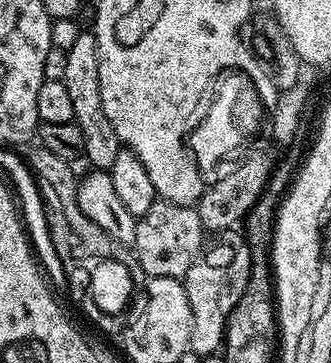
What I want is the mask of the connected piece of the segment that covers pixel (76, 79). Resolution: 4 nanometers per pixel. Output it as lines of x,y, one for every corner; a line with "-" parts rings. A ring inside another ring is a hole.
81,30
74,46
66,52
66,74
63,79
66,91
74,105
74,120
86,141
83,159
89,160
96,170
109,170
114,165
114,158
122,149
118,134
114,134
114,126
110,126
110,118
106,118
106,110
102,110
102,86
98,86
98,42
92,30

